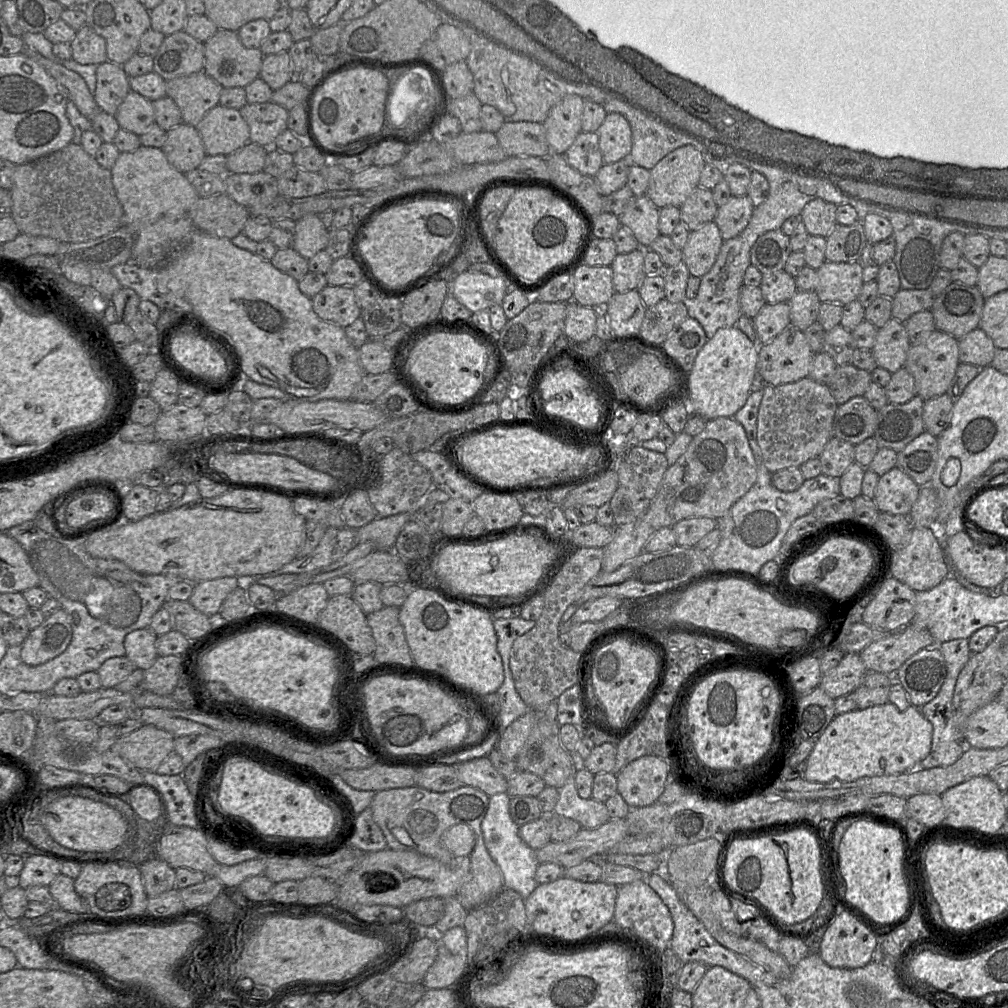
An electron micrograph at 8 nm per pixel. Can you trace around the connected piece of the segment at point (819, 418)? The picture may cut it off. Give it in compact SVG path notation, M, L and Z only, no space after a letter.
M810 377L777 386L765 385L757 418L757 441L764 465L774 473L788 467L800 467L811 458L818 458L834 436L836 403L829 387Z

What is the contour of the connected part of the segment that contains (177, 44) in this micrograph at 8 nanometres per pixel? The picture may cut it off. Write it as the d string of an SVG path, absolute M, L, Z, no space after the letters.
M179 31L164 38L153 56L153 71L165 81L204 71L204 43Z

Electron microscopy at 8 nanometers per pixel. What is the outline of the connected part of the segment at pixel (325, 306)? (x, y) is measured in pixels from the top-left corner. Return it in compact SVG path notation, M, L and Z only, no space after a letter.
M327 285L311 301L320 319L343 329L361 317L362 309L351 286Z

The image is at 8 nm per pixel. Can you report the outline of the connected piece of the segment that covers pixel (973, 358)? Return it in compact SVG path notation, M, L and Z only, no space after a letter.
M980 327L958 341L960 362L982 368L991 365L997 348L992 339Z

